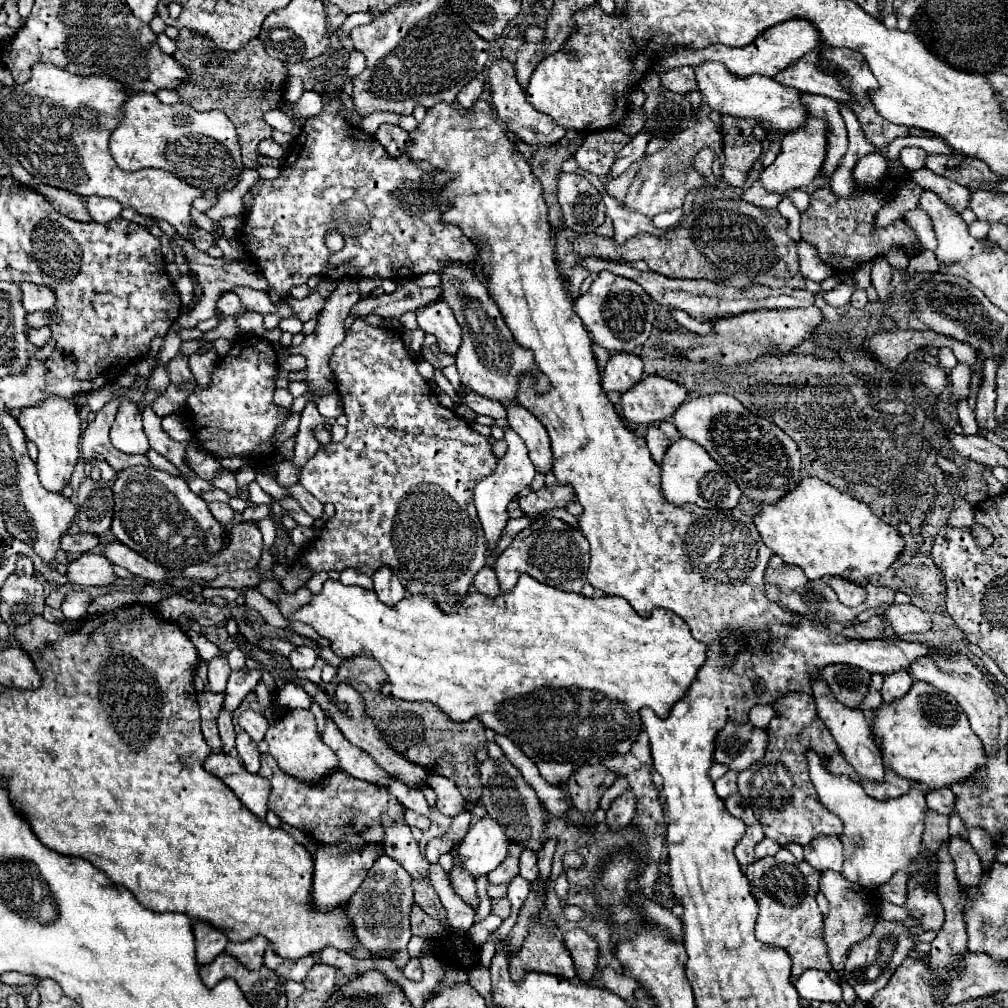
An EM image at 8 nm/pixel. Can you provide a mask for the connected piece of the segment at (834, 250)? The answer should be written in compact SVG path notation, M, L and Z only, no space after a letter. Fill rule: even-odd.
M820 188L810 196L810 206L802 214L802 238L816 246L820 258L832 266L834 274L840 270L856 270L862 262L868 262L870 258L884 256L892 246L900 246L912 252L920 252L922 246L916 240L914 232L902 222L894 222L888 228L872 230L874 216L880 210L884 202L892 198L892 192L884 190L860 190L858 194L852 194L850 198L836 198L830 188Z

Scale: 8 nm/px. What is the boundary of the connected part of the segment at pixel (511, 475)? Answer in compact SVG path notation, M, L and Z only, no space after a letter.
M508 427L504 432L504 440L508 442L508 452L504 458L498 460L498 466L496 470L482 478L478 484L476 484L476 490L474 490L474 504L476 504L476 510L478 510L478 518L480 518L480 524L484 528L484 534L486 534L486 542L490 546L494 546L508 522L508 514L506 514L506 506L508 502L524 488L532 482L532 476L534 476L534 466L532 466L532 460L528 456L528 448L524 444L524 440L520 438L512 429Z

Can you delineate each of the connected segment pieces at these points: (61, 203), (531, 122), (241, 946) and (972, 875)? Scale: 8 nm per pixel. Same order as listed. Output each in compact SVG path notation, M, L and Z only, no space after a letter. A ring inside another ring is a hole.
M38 184L36 186L38 192L42 192L58 212L62 212L64 216L68 218L74 218L74 220L80 220L80 222L92 222L86 206L84 206L84 198L82 196L76 196L74 192L68 192L68 190L60 190L60 188L52 188L52 186L44 186L44 184Z
M498 58L492 62L492 66L488 68L488 78L490 78L490 98L492 98L492 106L498 114L498 118L504 122L504 126L518 136L520 140L524 140L526 144L538 146L538 144L554 144L560 138L564 138L564 130L558 128L558 124L548 116L542 114L538 110L532 108L532 104L528 104L524 90L520 88L516 76L514 76L514 66L512 62L508 62L506 58Z
M254 936L246 942L228 942L226 952L232 952L232 956L236 956L246 968L260 968L266 946L268 946L266 938Z
M952 836L948 842L948 852L956 864L956 878L962 884L976 884L982 872L982 864L972 844L962 836Z

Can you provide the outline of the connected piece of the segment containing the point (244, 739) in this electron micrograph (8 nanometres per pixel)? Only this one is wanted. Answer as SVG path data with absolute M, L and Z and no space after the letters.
M236 726L236 748L238 748L240 758L242 758L244 766L248 768L248 772L258 772L258 768L260 768L258 744L240 726Z

